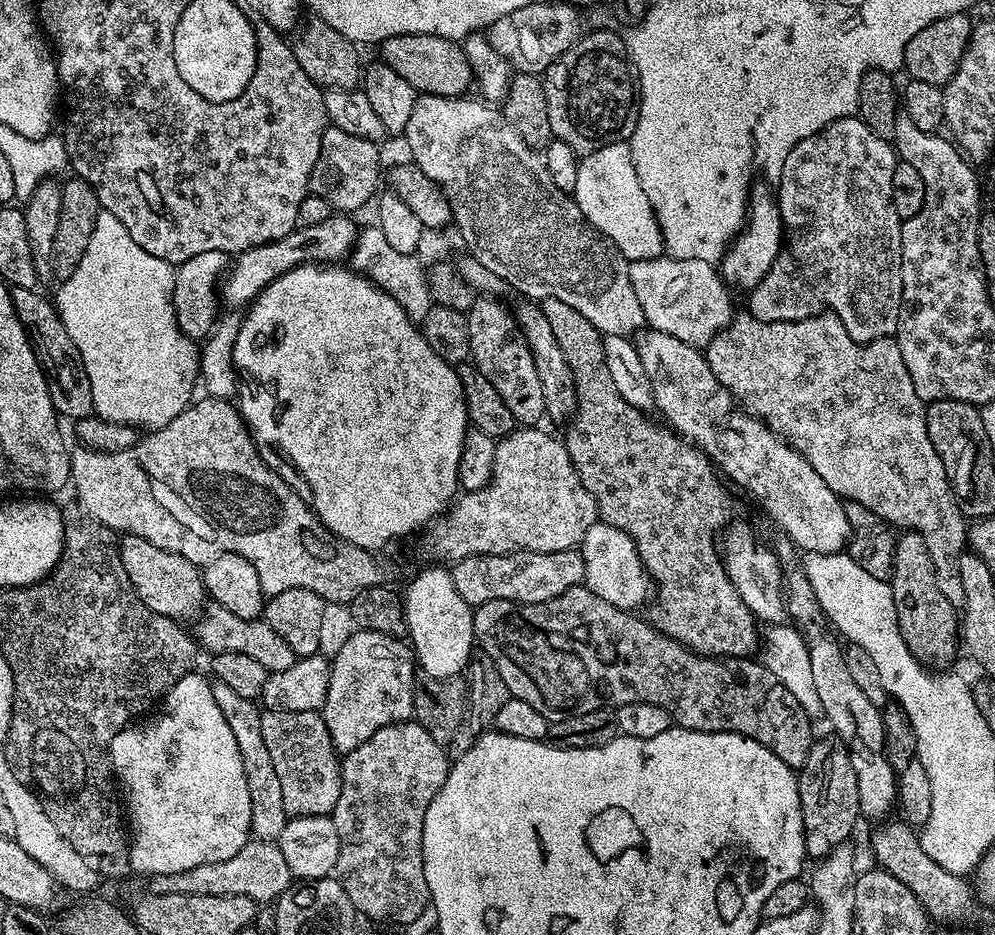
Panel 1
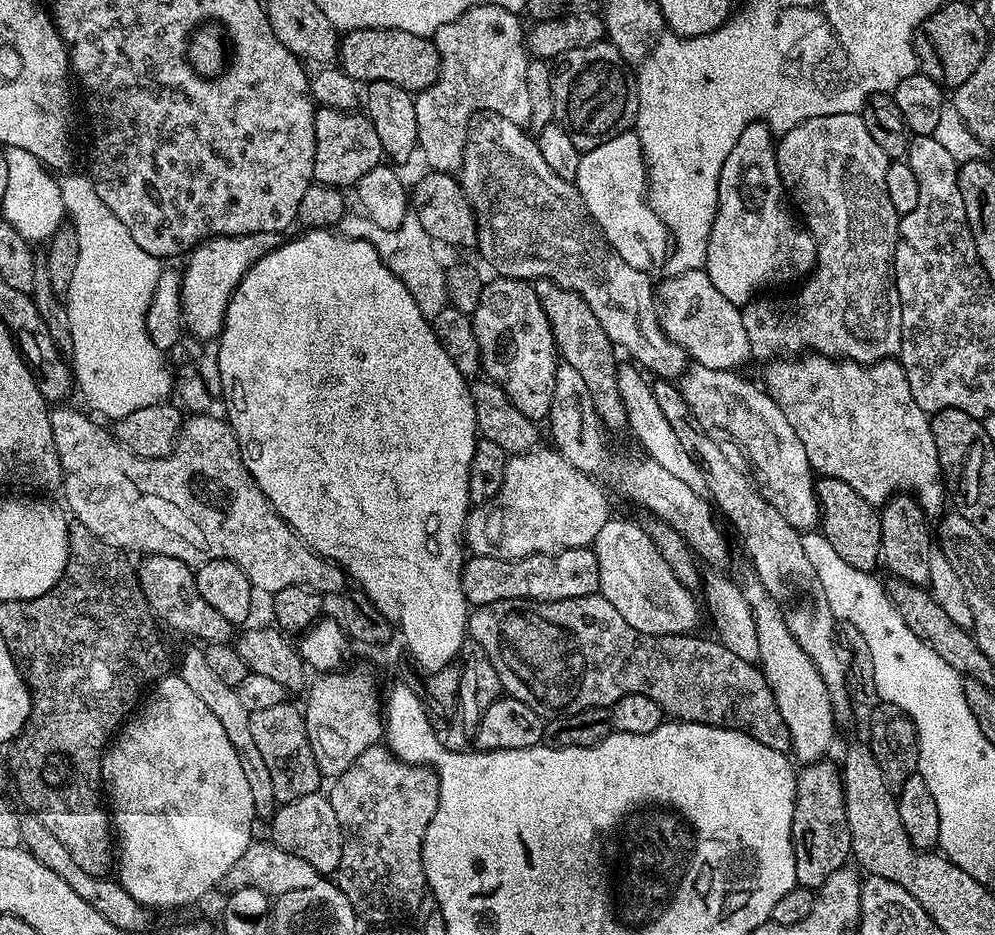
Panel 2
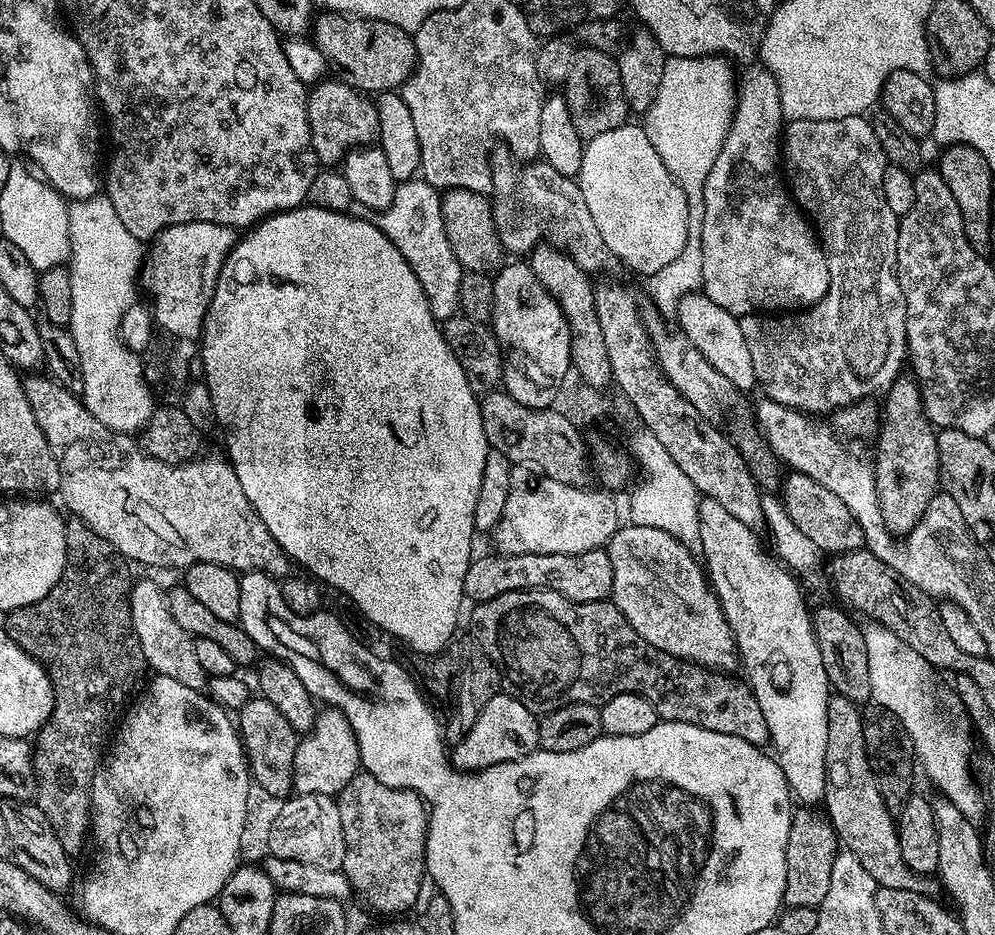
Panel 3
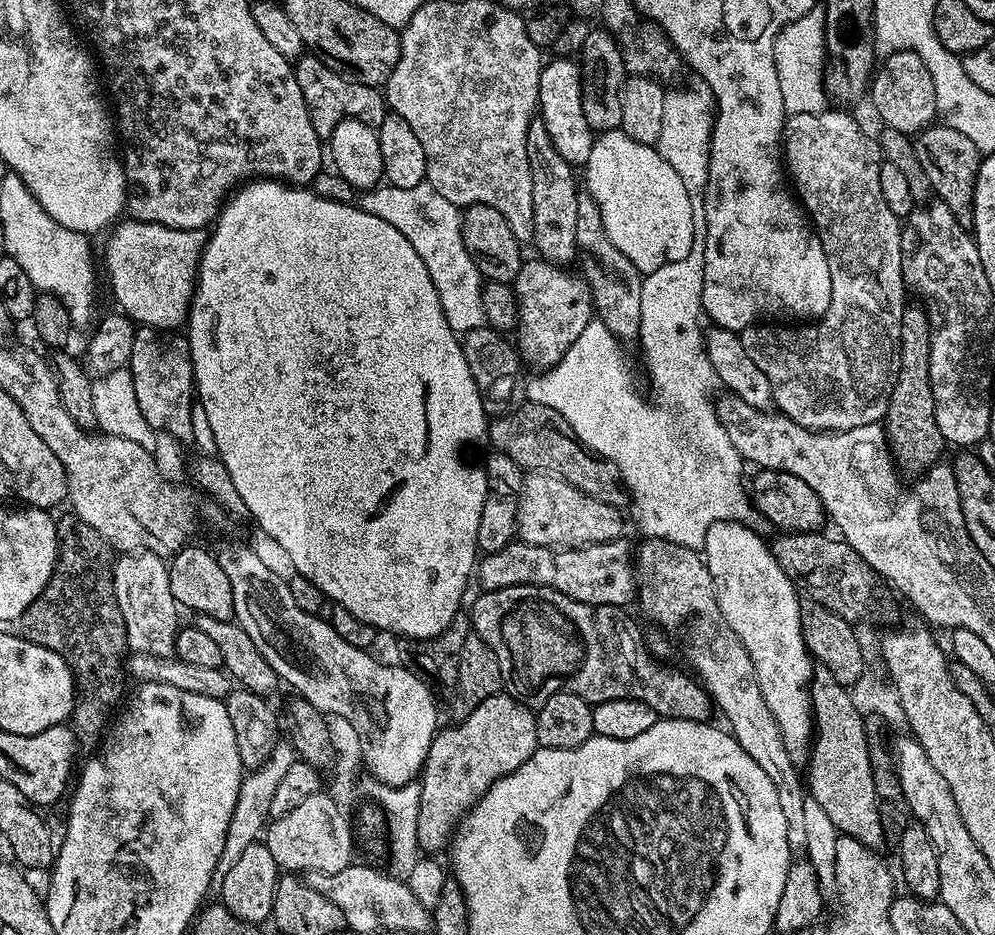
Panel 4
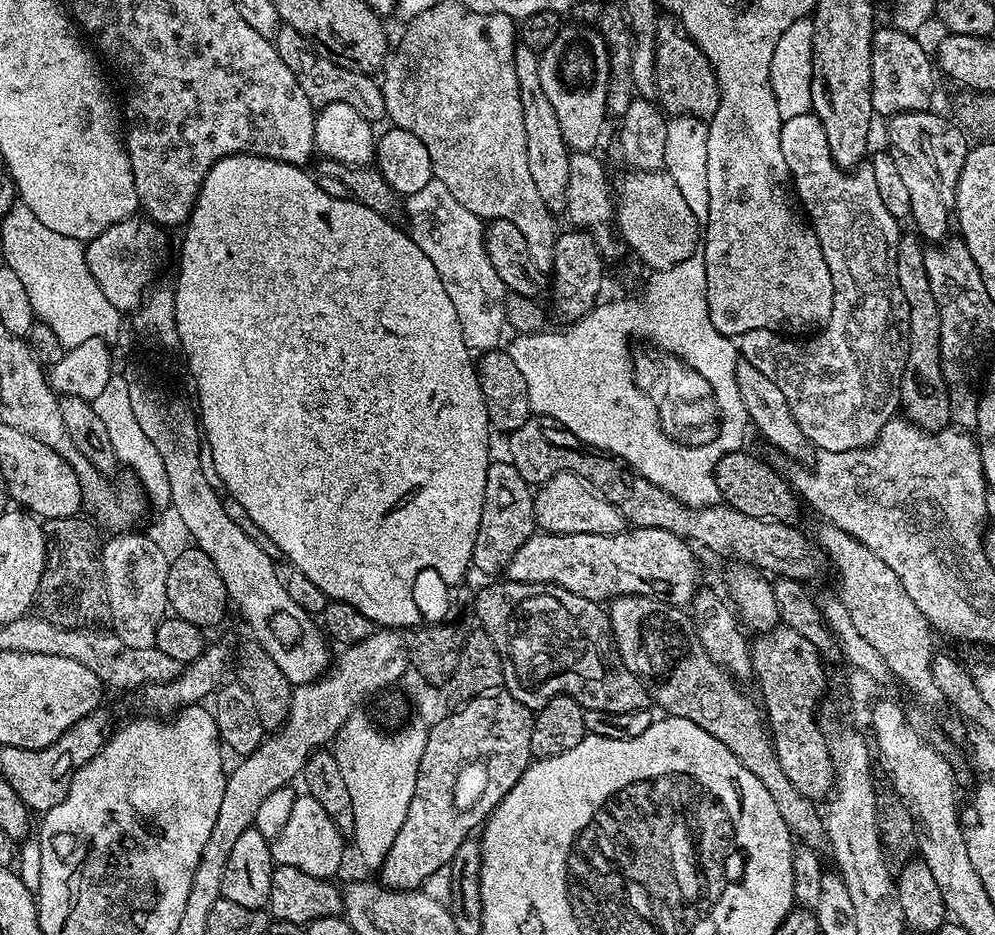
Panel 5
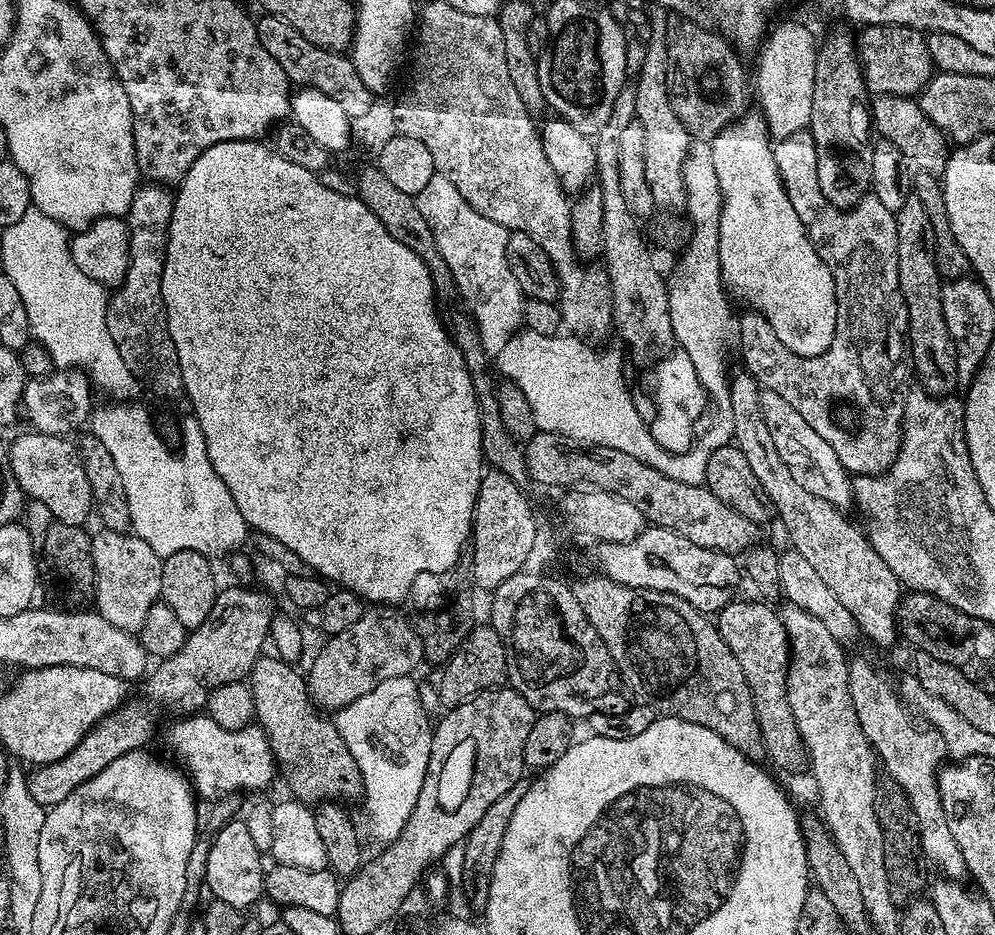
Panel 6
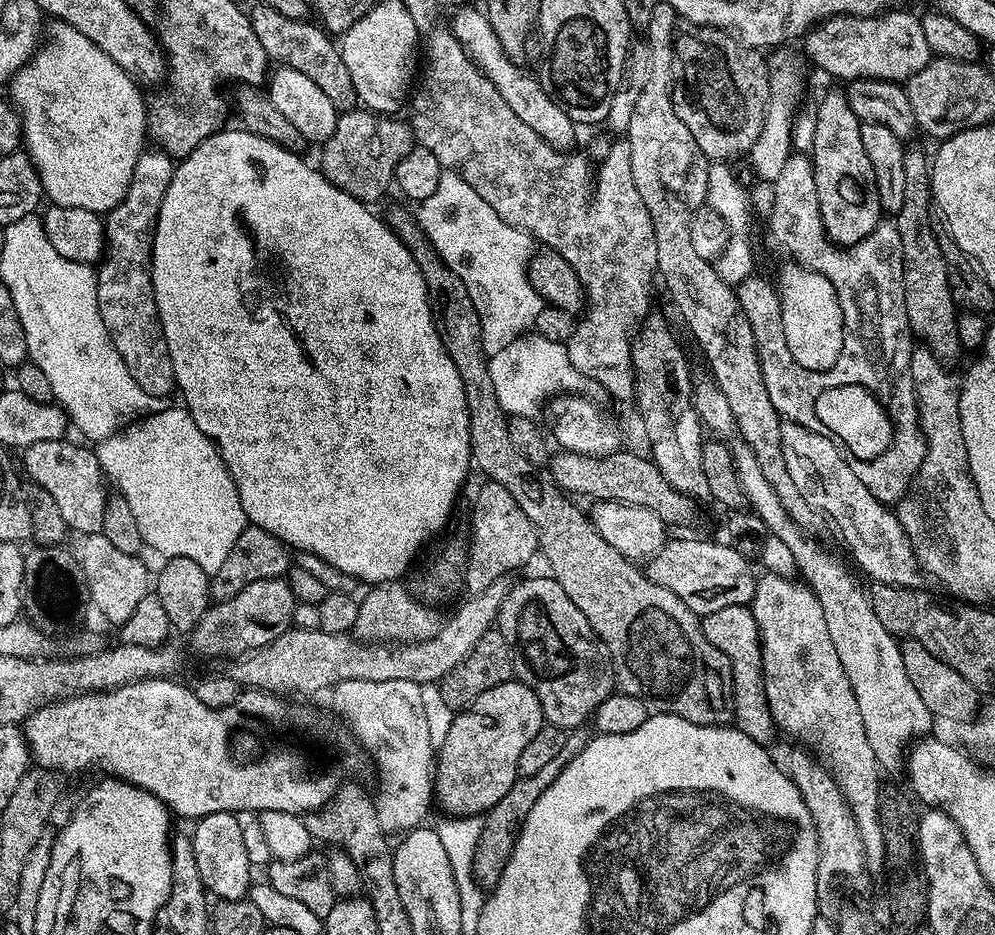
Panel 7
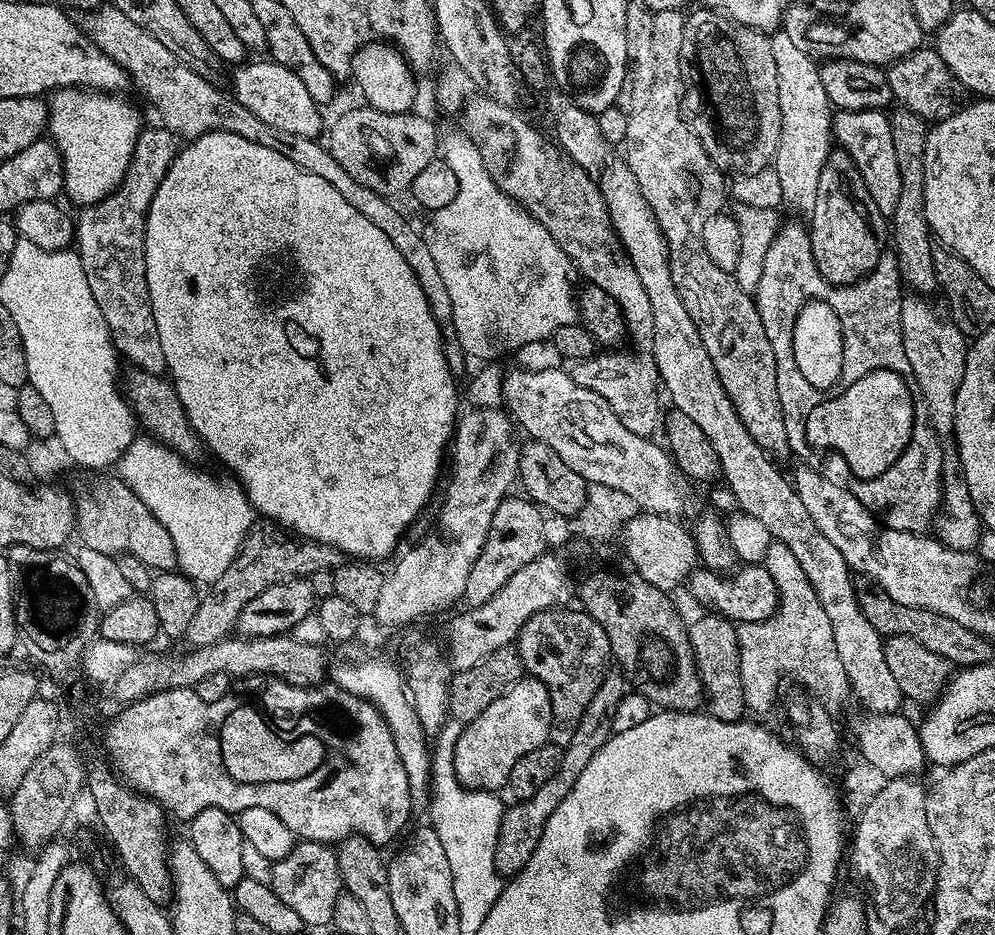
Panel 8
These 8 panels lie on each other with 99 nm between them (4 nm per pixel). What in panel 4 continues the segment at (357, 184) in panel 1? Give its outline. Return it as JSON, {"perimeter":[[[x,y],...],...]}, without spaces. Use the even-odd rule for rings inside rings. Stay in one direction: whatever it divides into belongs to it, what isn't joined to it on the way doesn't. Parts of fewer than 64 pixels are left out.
{"perimeter":[[[304,54],[295,61],[298,90],[302,90],[302,98],[306,98],[306,110],[310,114],[310,122],[314,126],[314,134],[320,136],[321,141],[332,139],[334,126],[343,120],[357,120],[366,122],[366,126],[379,129],[380,123],[390,114],[388,101],[379,87],[371,88],[350,80],[347,76],[330,70],[317,56]]]}

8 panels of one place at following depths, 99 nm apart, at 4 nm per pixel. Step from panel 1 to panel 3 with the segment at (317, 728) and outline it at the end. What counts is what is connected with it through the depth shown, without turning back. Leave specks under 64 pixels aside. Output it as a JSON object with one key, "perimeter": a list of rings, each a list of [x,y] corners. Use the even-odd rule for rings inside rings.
{"perimeter":[[[250,698],[238,709],[238,731],[255,787],[257,784],[268,796],[287,797],[293,791],[294,754],[298,743],[298,734],[290,726],[290,722],[282,718],[278,706],[274,706],[269,700]]]}

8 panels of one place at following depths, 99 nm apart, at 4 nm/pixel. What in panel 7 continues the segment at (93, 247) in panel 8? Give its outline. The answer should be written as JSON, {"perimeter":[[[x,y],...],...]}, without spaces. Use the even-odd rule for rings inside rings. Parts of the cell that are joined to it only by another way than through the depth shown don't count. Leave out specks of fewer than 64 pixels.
{"perimeter":[[[159,150],[140,153],[126,198],[122,198],[122,202],[118,202],[104,220],[104,255],[96,268],[98,310],[102,314],[106,334],[110,334],[110,342],[114,342],[114,350],[122,354],[126,370],[130,370],[134,382],[138,382],[146,394],[165,398],[171,397],[177,386],[174,362],[170,362],[170,350],[166,346],[154,302],[152,247],[162,198],[166,198],[166,190],[170,190],[175,173],[173,157]]]}

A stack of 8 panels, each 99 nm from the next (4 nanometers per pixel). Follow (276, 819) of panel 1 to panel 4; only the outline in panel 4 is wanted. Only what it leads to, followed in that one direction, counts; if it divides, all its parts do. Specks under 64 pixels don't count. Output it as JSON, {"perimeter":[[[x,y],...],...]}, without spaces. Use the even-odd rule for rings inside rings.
{"perimeter":[[[137,550],[121,555],[113,563],[112,569],[114,570],[116,605],[118,610],[122,610],[122,622],[126,622],[126,638],[129,649],[132,652],[149,652],[155,656],[171,657],[176,651],[178,605],[174,594],[170,594],[170,578],[168,577],[168,564],[165,557],[158,556],[155,552]]]}

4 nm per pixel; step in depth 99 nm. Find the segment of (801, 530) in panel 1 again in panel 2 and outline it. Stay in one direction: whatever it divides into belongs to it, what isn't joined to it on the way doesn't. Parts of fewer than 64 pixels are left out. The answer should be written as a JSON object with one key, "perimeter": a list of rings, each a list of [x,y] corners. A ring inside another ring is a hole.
{"perimeter":[[[693,363],[685,368],[683,375],[679,377],[680,396],[690,410],[692,420],[707,436],[717,442],[729,440],[740,451],[739,459],[750,469],[756,487],[764,495],[766,502],[770,502],[770,506],[774,506],[774,510],[778,510],[778,514],[782,514],[782,518],[790,522],[790,526],[798,530],[815,529],[820,522],[820,504],[816,501],[816,480],[810,462],[806,458],[806,450],[794,426],[790,426],[778,402],[774,402],[759,383],[751,384],[750,381],[736,375],[740,374],[732,370],[710,370],[710,366]]]}

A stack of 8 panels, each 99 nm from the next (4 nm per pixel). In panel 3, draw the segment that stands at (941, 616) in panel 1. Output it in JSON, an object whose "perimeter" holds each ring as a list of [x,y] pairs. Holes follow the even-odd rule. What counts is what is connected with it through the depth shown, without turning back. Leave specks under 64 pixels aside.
{"perimeter":[[[901,374],[896,377],[896,381],[886,390],[886,397],[888,401],[885,402],[884,408],[882,404],[882,421],[878,428],[881,428],[880,437],[876,440],[876,456],[874,455],[874,467],[876,470],[876,493],[880,495],[880,509],[882,510],[882,522],[886,522],[886,530],[892,533],[897,538],[903,538],[909,532],[913,532],[918,526],[918,522],[926,514],[926,506],[930,506],[930,502],[941,491],[942,485],[940,483],[940,463],[938,462],[938,442],[936,441],[936,432],[934,426],[928,420],[927,414],[924,413],[924,396],[920,393],[920,383],[916,381],[916,377],[911,374]]]}

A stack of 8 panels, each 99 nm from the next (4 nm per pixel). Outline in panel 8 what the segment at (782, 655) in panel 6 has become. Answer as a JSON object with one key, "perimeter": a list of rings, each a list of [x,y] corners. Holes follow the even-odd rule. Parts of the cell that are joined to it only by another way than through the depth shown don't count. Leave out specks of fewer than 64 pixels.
{"perimeter":[[[706,614],[693,624],[687,625],[690,646],[696,658],[697,674],[703,684],[703,695],[706,697],[707,715],[718,718],[722,722],[734,722],[745,715],[746,705],[744,691],[740,681],[740,651],[736,637],[737,625],[733,621],[719,615]]]}

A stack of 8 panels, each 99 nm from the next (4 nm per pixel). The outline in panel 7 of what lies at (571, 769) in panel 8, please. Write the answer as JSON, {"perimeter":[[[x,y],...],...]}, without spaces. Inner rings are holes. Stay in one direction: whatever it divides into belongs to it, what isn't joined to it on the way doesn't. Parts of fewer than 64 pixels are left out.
{"perimeter":[[[584,726],[571,729],[562,746],[562,754],[558,754],[558,758],[554,758],[554,762],[549,762],[542,770],[538,770],[538,774],[517,778],[514,786],[510,786],[510,790],[506,790],[506,794],[502,794],[502,798],[498,798],[498,802],[494,802],[494,806],[489,812],[483,813],[484,825],[482,834],[478,836],[478,846],[474,852],[474,862],[472,863],[472,872],[476,876],[476,883],[481,888],[491,890],[496,887],[502,870],[506,870],[506,864],[510,862],[510,856],[516,845],[516,835],[519,834],[530,810],[534,810],[534,802],[538,802],[538,798],[542,798],[542,794],[552,785],[554,778],[558,778],[561,770],[588,745],[590,739],[588,730]]]}

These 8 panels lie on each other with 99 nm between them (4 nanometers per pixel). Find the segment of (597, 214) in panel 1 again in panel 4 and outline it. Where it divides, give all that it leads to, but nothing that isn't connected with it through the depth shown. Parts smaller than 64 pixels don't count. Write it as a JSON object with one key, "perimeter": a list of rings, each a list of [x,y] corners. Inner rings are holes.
{"perimeter":[[[620,128],[603,132],[591,148],[584,171],[587,193],[594,198],[599,207],[607,237],[643,275],[652,273],[659,266],[681,261],[693,248],[696,229],[693,226],[689,191],[686,190],[685,183],[674,170],[674,166],[662,158],[657,147],[630,138]]]}

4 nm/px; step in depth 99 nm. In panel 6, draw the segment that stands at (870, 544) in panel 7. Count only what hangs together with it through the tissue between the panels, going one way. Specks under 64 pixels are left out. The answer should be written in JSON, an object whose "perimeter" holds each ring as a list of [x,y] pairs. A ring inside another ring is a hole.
{"perimeter":[[[761,391],[760,401],[762,402],[762,418],[766,418],[766,427],[770,430],[770,438],[774,441],[774,447],[778,450],[778,455],[782,457],[782,462],[790,466],[790,474],[810,494],[814,494],[818,499],[830,502],[835,508],[847,509],[847,504],[851,505],[854,500],[852,491],[853,477],[842,466],[838,454],[834,454],[834,446],[782,398],[782,394]]]}

